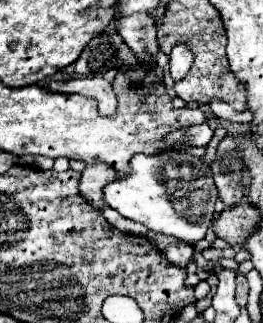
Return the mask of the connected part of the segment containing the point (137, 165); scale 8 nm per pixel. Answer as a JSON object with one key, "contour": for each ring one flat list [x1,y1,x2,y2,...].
{"contour":[[170,150,158,156,136,154,130,162,130,174,110,182,104,188,104,200,128,220,140,222,154,232,194,244,202,240,206,230,212,226,218,190,208,164,188,152]]}

